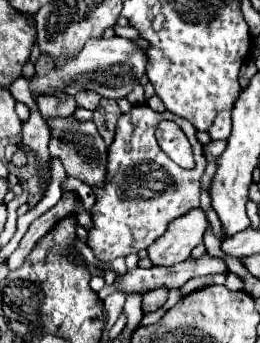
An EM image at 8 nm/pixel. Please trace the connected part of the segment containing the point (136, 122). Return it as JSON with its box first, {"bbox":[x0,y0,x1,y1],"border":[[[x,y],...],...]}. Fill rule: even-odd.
{"bbox":[88,105,206,261],"border":[[[134,105],[116,125],[114,143],[108,149],[108,185],[94,189],[96,205],[92,207],[94,229],[88,233],[88,245],[100,261],[112,261],[148,249],[160,235],[166,233],[170,221],[200,207],[200,179],[206,169],[202,143],[196,139],[196,129],[190,121],[176,117],[170,111],[156,113],[148,105]],[[162,119],[170,119],[182,127],[192,143],[196,167],[192,171],[176,165],[158,145],[154,131]]]}

